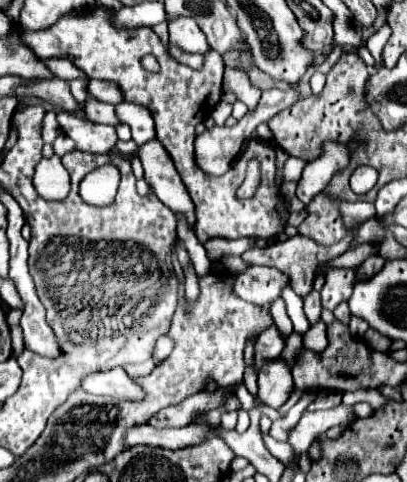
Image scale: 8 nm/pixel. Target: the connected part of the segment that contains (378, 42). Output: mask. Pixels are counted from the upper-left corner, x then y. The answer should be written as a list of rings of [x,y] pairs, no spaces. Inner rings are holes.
[[[385,23],[379,31],[375,31],[368,39],[366,47],[375,60],[375,65],[380,67],[382,65],[382,51],[389,37],[391,35],[391,27]]]

